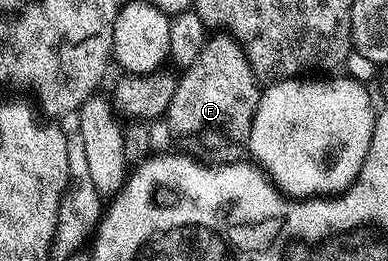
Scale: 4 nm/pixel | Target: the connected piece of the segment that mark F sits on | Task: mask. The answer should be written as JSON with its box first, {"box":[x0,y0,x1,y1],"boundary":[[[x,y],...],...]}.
{"box":[167,33,263,163],"boundary":[[[213,33],[206,38],[203,53],[195,61],[195,65],[184,68],[180,72],[175,89],[175,97],[171,97],[171,105],[167,112],[169,125],[178,140],[181,139],[202,160],[213,163],[235,163],[246,154],[251,137],[251,125],[255,121],[255,109],[261,100],[263,87],[256,73],[249,64],[244,48],[228,33]]]}

